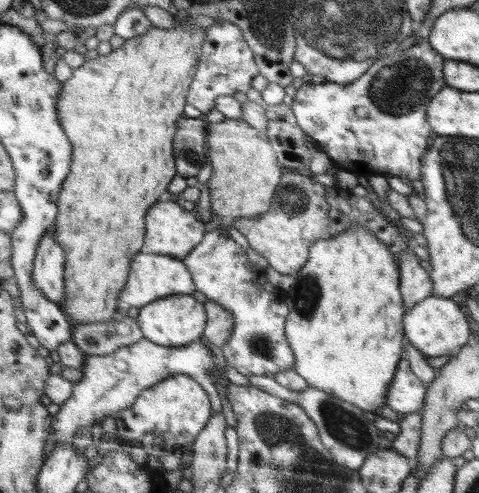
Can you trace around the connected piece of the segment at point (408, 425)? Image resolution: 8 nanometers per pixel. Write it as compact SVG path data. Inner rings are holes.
M418 411L408 413L399 421L399 425L401 432L392 436L391 448L414 461L420 450L421 414Z

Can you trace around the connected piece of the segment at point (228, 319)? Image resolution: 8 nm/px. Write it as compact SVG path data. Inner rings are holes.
M208 299L203 305L207 316L203 336L212 344L222 347L230 339L236 319L228 309L218 305L216 301Z

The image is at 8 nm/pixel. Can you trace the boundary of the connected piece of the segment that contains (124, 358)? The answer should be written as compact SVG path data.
M140 339L136 344L122 346L107 355L86 356L80 371L82 378L75 384L70 398L60 405L60 410L54 414L54 439L55 446L62 441L74 440L76 430L80 426L92 428L94 423L102 426L107 416L116 416L116 412L130 407L137 402L146 388L162 382L166 377L177 374L187 374L204 388L208 394L211 406L211 415L222 412L222 402L218 396L215 382L212 381L214 372L215 355L210 348L200 339L182 346L165 347L148 339Z

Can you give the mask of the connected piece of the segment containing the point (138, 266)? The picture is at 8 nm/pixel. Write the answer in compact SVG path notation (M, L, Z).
M140 252L134 256L132 266L129 270L129 282L122 289L118 298L125 307L145 307L146 304L170 295L187 294L192 295L195 291L195 284L186 265L176 258L166 255L158 255Z

